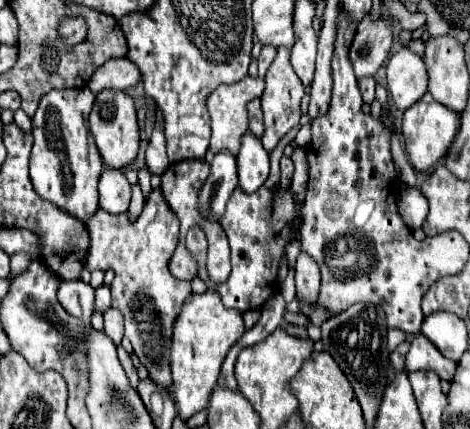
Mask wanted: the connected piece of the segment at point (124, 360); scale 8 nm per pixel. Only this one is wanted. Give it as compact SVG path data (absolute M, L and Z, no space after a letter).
M121 344L117 346L117 356L119 356L119 360L121 360L121 364L123 364L123 368L125 368L125 372L127 372L129 380L131 380L131 386L137 386L137 384L139 384L139 376L137 376L137 368L133 366L133 362L131 362L129 354L125 352L125 348L123 348Z

